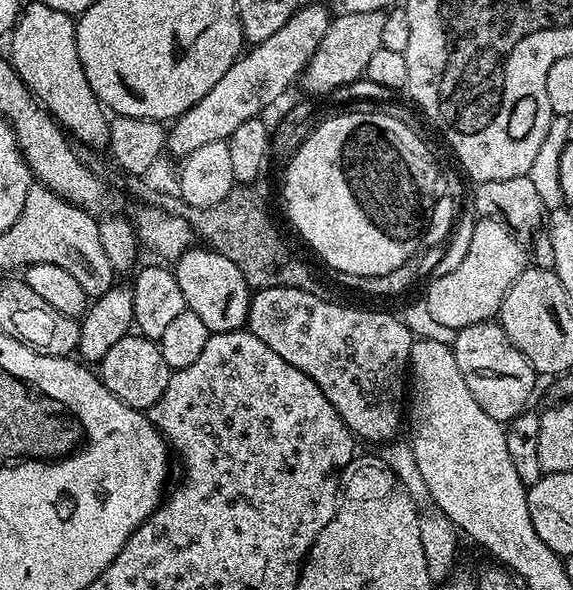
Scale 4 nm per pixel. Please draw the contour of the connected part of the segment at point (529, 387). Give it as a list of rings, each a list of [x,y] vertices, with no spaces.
[[[485,321],[459,329],[454,334],[452,348],[456,367],[460,367],[460,375],[464,375],[464,383],[468,383],[472,399],[476,399],[492,419],[508,423],[529,406],[526,404],[534,393],[536,374],[528,359],[524,359],[522,352],[510,342],[501,325]]]

